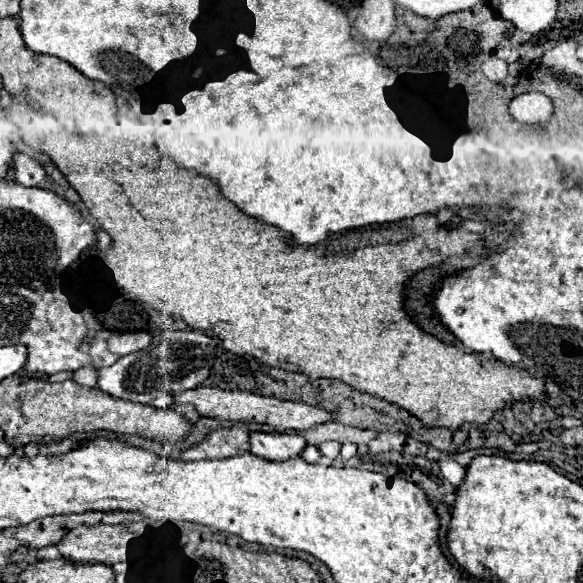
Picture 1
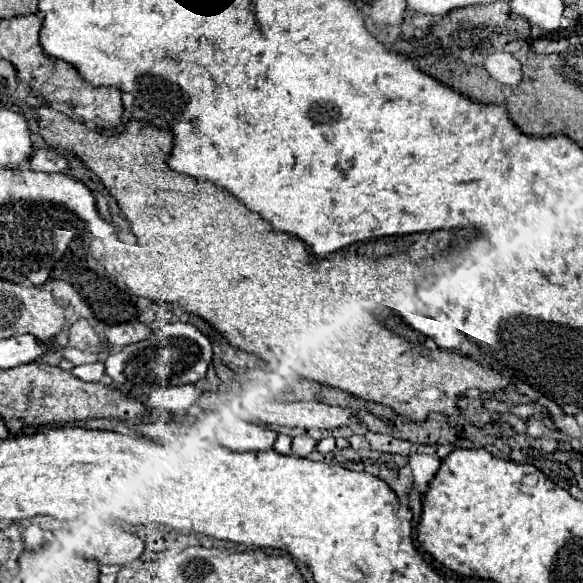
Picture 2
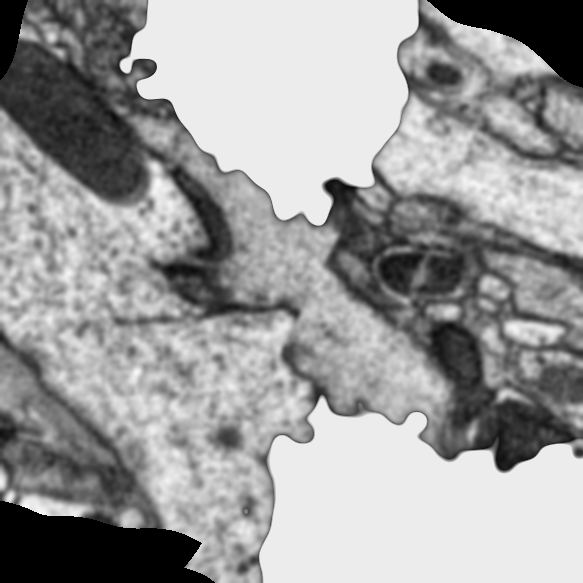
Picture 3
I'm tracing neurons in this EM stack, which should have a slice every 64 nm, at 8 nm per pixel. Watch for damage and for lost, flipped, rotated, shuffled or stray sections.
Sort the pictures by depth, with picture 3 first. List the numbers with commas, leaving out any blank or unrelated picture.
3, 2, 1

